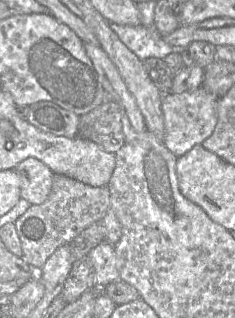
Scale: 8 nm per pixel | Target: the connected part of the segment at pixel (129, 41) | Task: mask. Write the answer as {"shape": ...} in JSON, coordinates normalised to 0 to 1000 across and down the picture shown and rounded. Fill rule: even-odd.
{"shape":[[[468,69],[468,88],[609,195],[638,179],[698,186],[711,173],[753,160],[749,148],[694,126],[694,113],[655,82],[498,79]]]}

